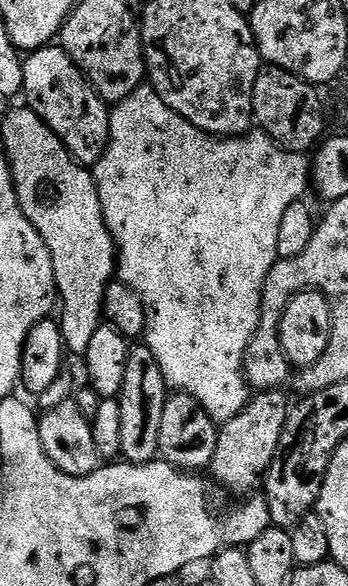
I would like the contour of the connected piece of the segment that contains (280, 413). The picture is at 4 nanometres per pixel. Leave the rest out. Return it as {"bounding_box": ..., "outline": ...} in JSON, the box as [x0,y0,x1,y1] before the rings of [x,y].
{"bounding_box":[210,390,290,494],"outline":[[[264,390],[255,395],[248,407],[233,420],[221,423],[218,428],[218,446],[214,446],[214,458],[210,473],[228,492],[252,494],[261,487],[268,468],[274,462],[280,448],[282,430],[288,421],[290,403],[280,390]]]}

